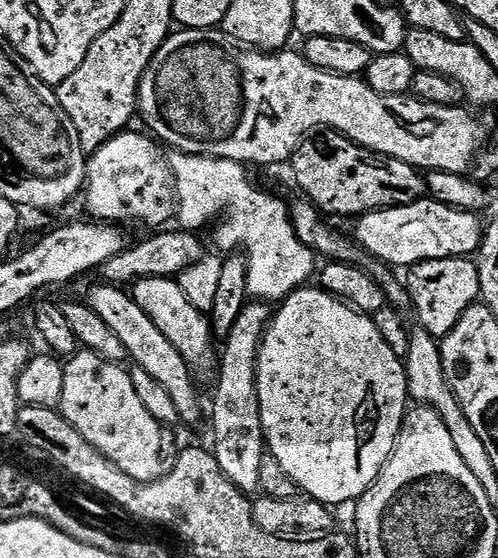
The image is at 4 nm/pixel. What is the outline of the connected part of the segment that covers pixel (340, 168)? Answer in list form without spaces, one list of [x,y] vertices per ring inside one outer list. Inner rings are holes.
[[[320,132],[305,138],[292,155],[291,166],[292,174],[304,193],[301,195],[307,201],[325,215],[337,214],[349,220],[375,210],[405,206],[428,194],[425,175],[416,167],[397,158],[367,150],[357,142],[350,141],[345,134]]]

